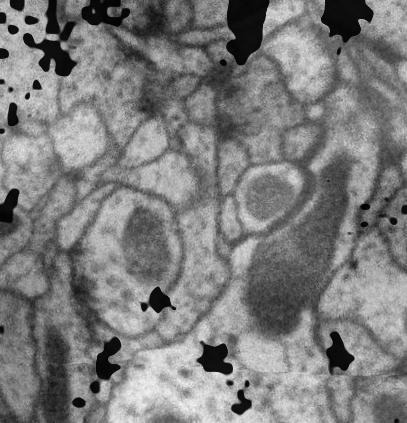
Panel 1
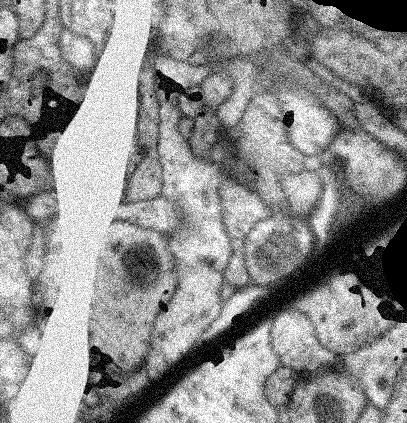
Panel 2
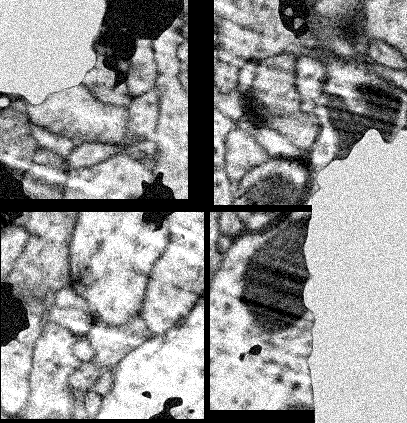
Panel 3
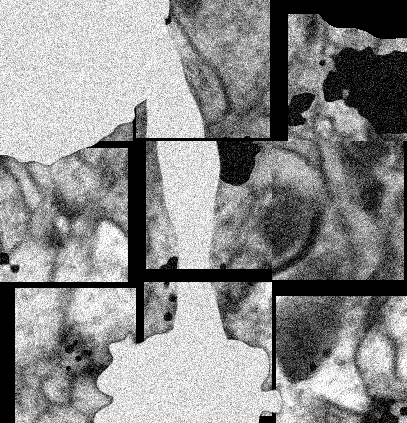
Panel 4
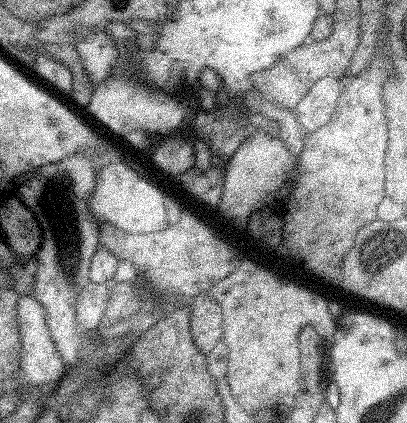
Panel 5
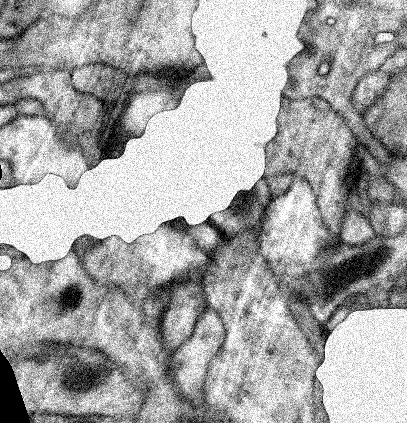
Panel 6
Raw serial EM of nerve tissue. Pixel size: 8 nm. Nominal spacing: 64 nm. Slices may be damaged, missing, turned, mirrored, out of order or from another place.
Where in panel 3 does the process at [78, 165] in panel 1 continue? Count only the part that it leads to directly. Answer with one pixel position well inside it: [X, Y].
[58, 104]

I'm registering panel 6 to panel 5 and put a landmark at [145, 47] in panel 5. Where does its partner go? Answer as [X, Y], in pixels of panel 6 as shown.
[103, 251]

